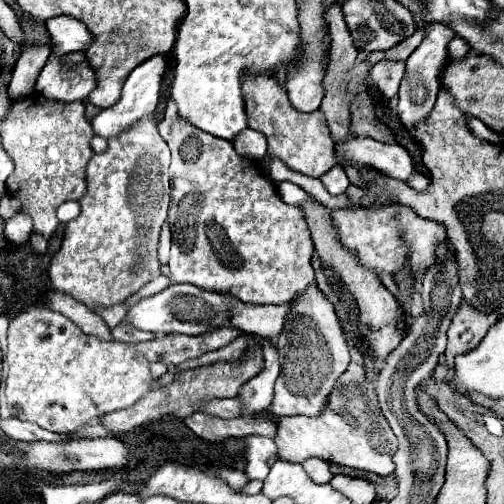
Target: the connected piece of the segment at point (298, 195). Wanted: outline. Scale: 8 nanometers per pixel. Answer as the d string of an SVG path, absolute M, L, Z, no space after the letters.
M282 181L282 183L278 183L278 193L280 193L280 197L286 201L286 203L290 203L290 205L304 205L304 203L308 203L308 199L310 199L310 195L306 193L306 191L302 191L298 185L294 185L294 183L290 183L290 181Z

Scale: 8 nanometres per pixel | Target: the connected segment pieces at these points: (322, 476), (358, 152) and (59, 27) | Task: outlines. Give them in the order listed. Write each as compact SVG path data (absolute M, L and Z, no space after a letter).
M306 459L302 465L304 465L308 477L310 477L314 483L328 483L328 481L332 479L330 465L328 465L326 461L320 461L320 459Z
M356 137L348 147L344 147L344 151L336 145L336 155L342 163L348 163L348 159L370 163L370 167L376 167L380 173L398 181L408 181L416 173L412 157L402 145L380 143L372 137Z
M56 17L48 19L46 29L52 39L52 53L74 53L82 51L84 45L92 41L92 35L88 35L88 27L72 17Z

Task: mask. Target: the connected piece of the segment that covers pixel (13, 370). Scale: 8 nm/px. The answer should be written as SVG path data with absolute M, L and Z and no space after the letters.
M30 307L10 321L6 361L8 377L4 391L10 413L22 421L38 423L40 427L62 435L74 433L78 427L86 425L94 417L134 405L154 385L150 377L150 363L132 347L122 341L102 341L86 335L68 317L48 307Z

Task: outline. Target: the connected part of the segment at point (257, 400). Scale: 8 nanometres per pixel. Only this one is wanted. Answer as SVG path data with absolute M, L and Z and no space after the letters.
M268 347L268 351L264 351L264 363L266 363L264 371L260 375L256 375L256 379L250 379L244 385L244 391L240 391L240 399L244 399L244 403L248 403L248 411L244 411L244 415L260 413L272 405L274 383L276 383L278 371L280 371L278 353L272 351L272 347Z

